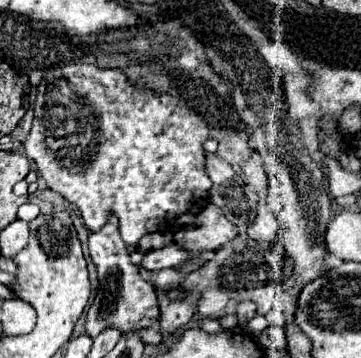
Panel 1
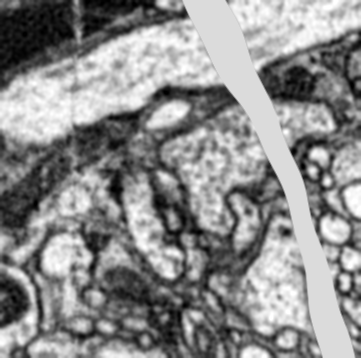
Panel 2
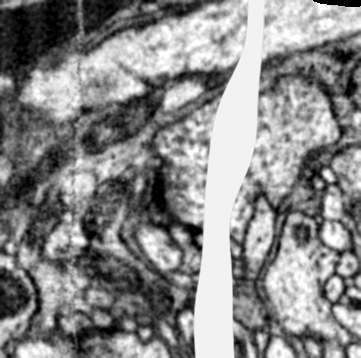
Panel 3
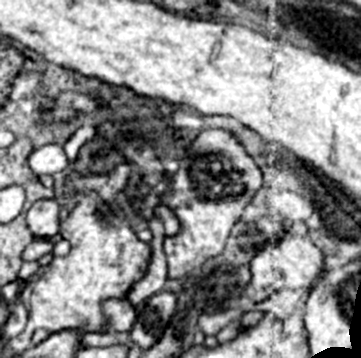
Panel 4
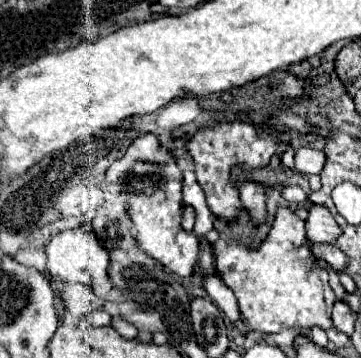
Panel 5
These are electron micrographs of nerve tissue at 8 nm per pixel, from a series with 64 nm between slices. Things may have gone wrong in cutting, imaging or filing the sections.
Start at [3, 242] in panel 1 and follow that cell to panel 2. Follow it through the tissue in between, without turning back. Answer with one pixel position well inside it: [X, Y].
[333, 229]

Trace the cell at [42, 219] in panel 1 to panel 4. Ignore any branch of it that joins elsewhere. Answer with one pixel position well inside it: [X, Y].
[104, 259]

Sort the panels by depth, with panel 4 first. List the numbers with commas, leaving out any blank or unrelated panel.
4, 5, 2, 3, 1

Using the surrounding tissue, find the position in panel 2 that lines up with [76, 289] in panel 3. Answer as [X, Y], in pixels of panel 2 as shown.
[79, 295]

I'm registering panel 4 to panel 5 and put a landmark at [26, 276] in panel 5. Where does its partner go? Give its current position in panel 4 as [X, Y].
[334, 276]

